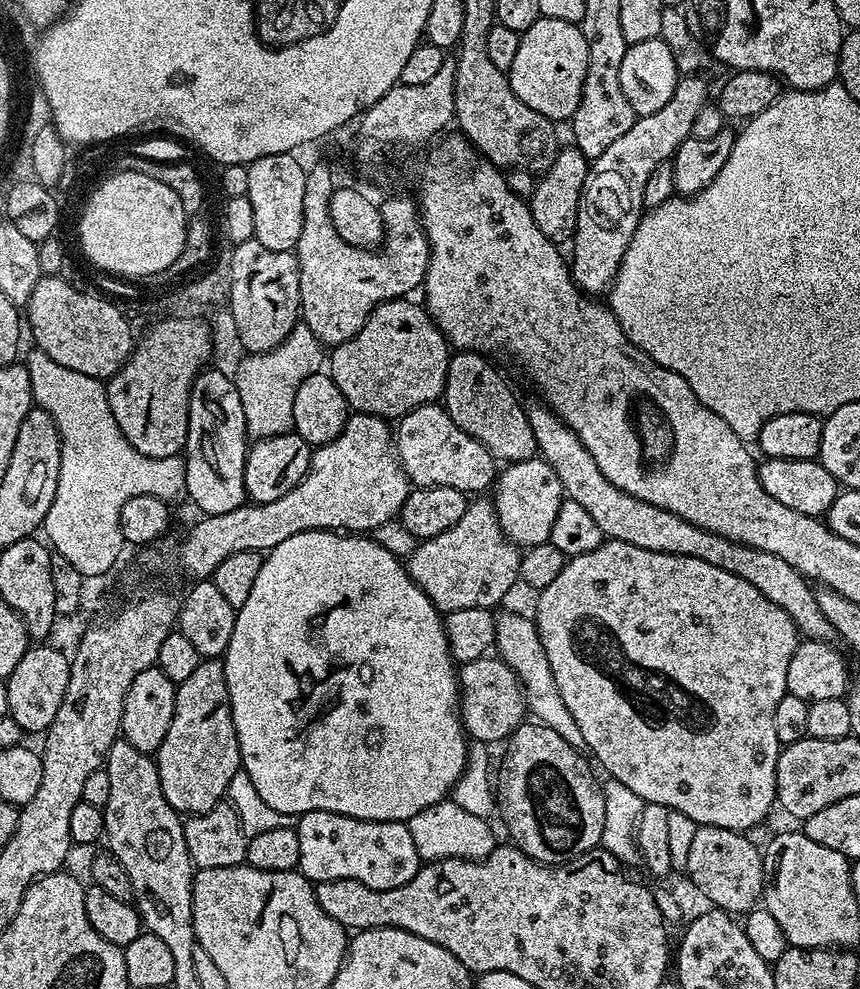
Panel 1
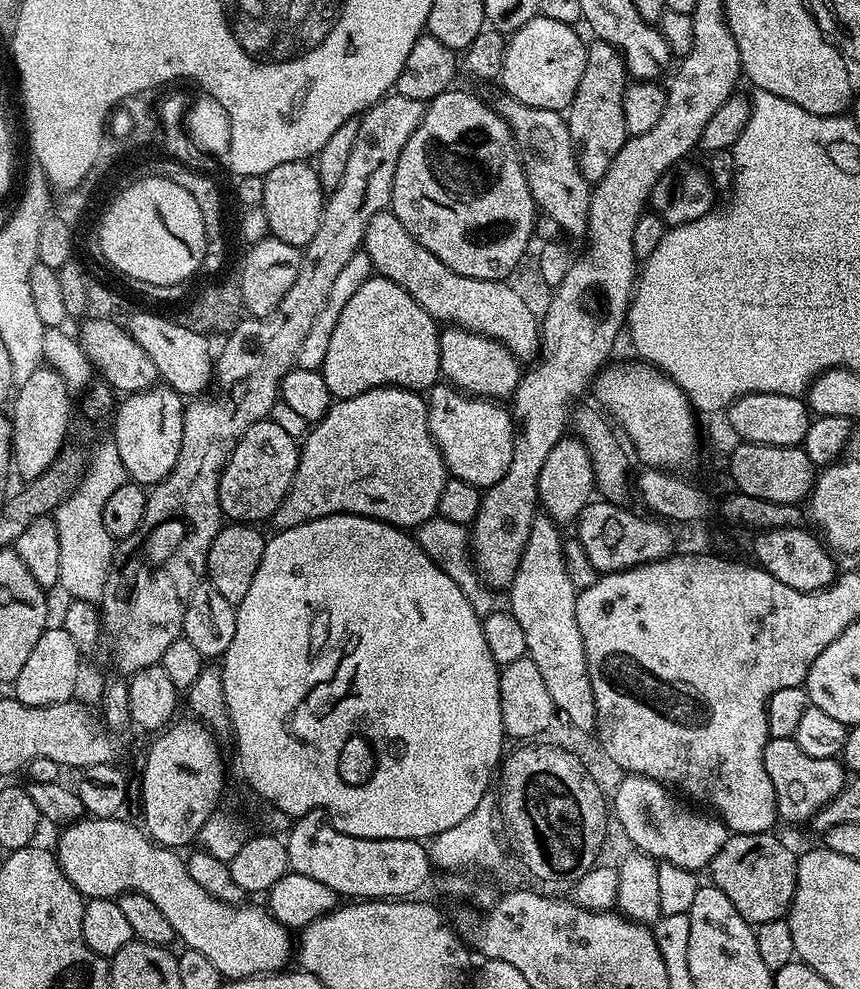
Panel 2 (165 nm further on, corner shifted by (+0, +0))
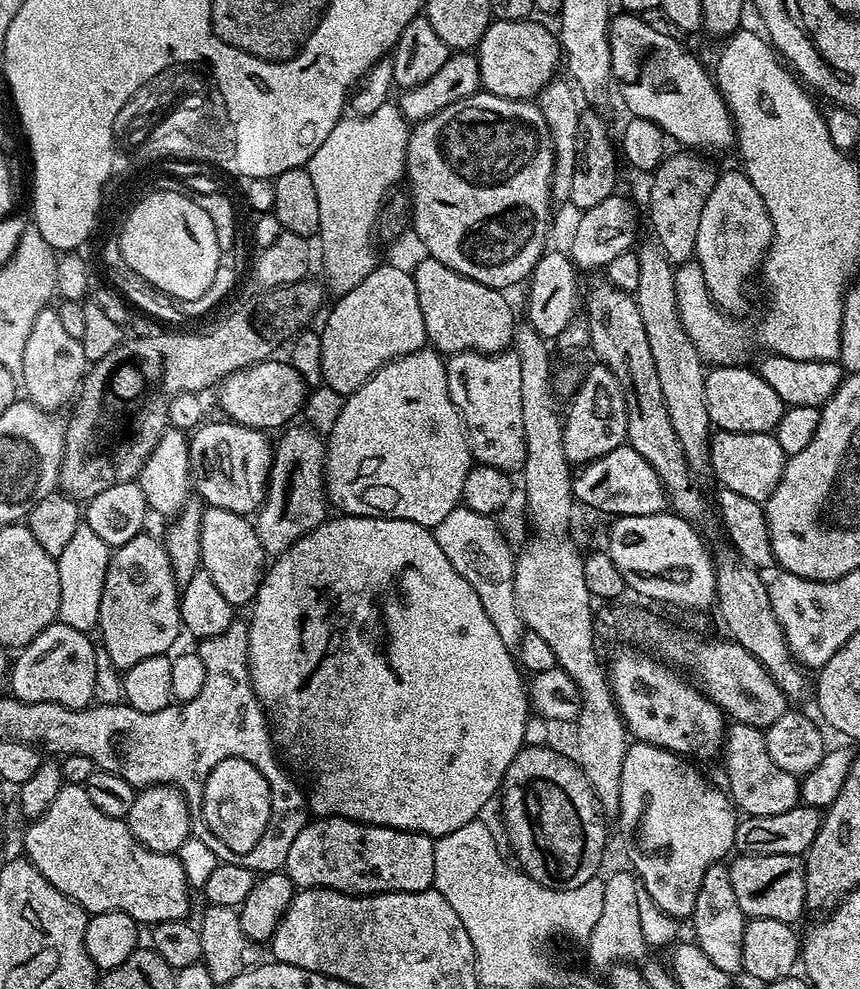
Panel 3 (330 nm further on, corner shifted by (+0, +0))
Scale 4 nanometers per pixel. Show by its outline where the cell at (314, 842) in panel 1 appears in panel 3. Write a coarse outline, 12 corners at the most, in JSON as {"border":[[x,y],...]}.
{"border":[[342,816],[313,819],[284,868],[293,885],[423,892],[430,840]]}

